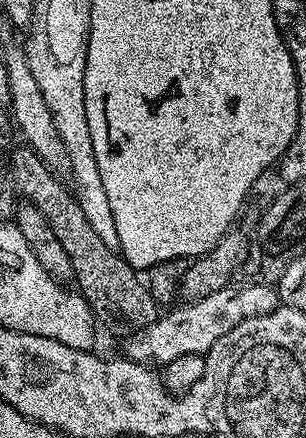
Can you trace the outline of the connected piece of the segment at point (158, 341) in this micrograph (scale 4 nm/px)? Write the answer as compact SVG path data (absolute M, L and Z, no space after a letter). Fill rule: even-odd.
M243 283L202 296L196 301L183 303L169 309L157 320L140 331L131 333L125 340L123 355L137 364L165 366L178 356L186 354L206 354L215 342L234 329L243 320L256 317L260 313L274 312L279 307L278 291L273 285ZM180 306L180 307L179 307ZM158 364L158 365L154 365Z

